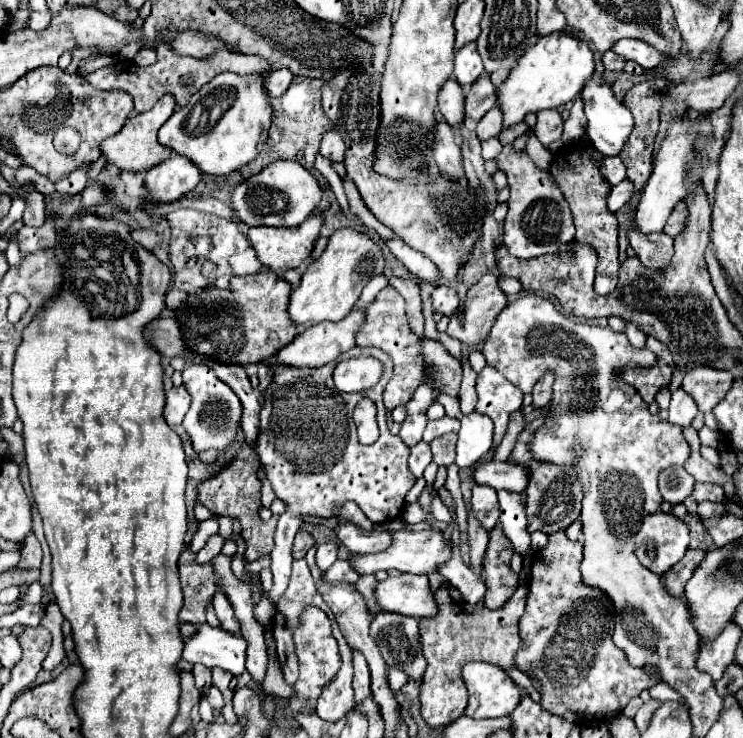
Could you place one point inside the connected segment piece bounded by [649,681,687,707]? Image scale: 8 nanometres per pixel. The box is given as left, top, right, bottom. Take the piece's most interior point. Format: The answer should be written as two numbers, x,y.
661,691

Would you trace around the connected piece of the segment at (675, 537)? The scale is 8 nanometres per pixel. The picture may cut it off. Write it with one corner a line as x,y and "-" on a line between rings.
659,511
645,517
635,537
635,545
635,555
641,565
657,575
665,575
683,559
689,547
689,529
675,515

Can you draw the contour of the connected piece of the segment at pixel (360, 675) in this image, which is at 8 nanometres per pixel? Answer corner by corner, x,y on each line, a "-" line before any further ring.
353,651
353,667
355,667
355,677
353,677
353,689
355,689
355,701
361,703
371,695
369,687
369,669
367,661
359,651

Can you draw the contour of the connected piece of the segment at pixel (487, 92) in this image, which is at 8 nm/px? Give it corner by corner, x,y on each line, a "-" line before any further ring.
479,77
465,89
465,115
479,121
495,105
495,85
487,77

